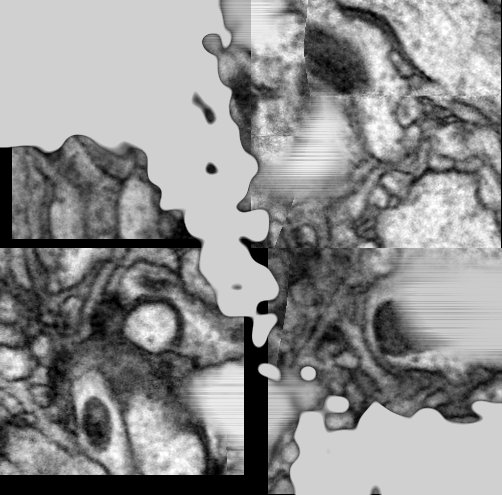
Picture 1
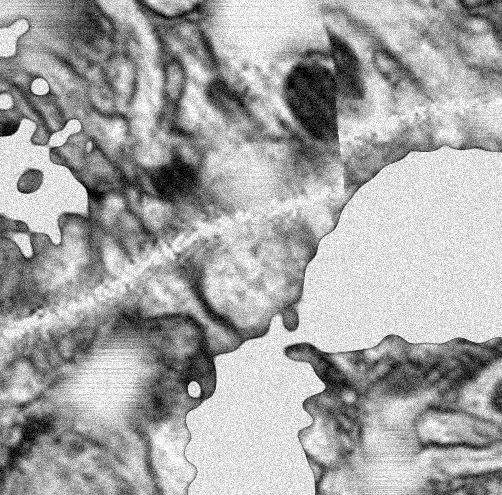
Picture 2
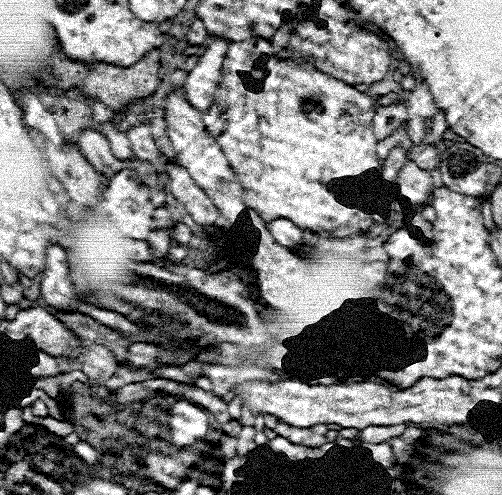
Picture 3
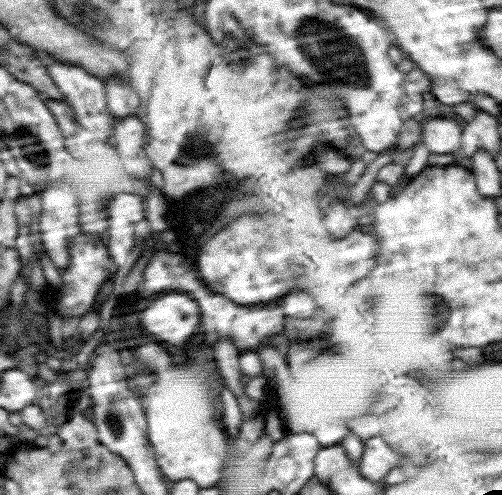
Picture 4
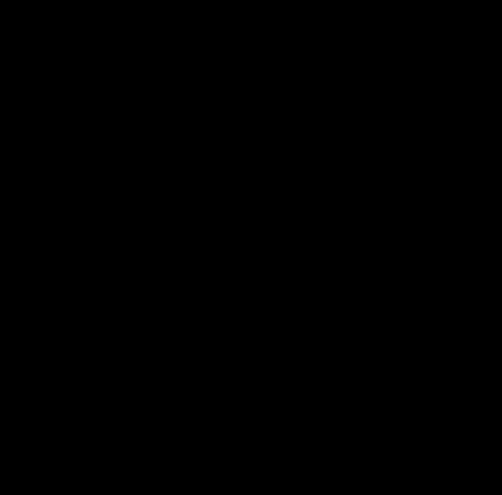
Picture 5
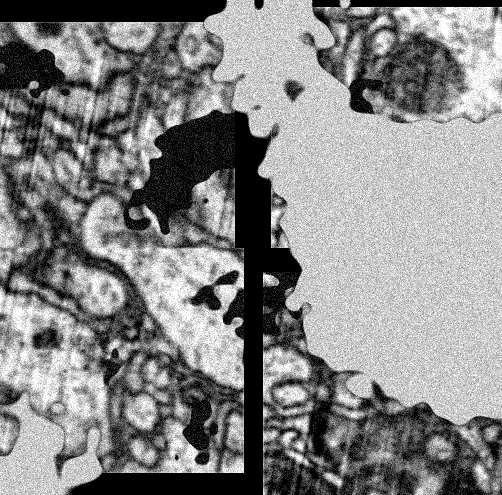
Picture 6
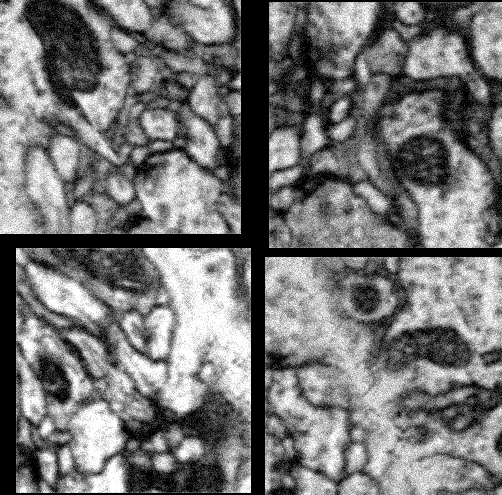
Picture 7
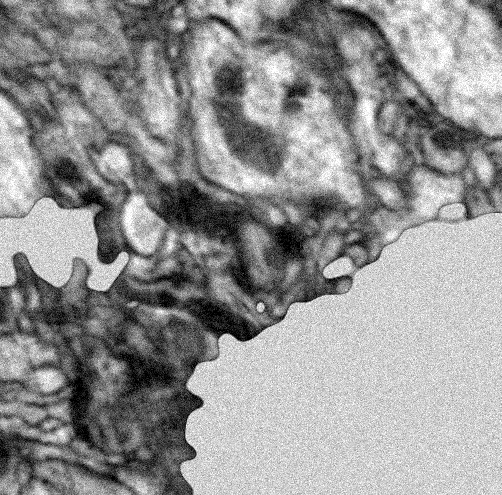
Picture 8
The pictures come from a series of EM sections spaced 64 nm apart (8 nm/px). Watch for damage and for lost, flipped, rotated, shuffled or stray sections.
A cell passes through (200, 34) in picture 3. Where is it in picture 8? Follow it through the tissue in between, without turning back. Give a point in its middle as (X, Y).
(180, 22)

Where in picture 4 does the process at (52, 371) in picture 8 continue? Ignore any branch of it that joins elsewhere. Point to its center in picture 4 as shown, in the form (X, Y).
(16, 391)

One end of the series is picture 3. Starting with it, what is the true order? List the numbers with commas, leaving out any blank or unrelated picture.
3, 6, 8, 1, 4, 2, 7

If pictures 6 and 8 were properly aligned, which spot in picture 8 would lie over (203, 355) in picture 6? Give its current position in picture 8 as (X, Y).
(453, 104)

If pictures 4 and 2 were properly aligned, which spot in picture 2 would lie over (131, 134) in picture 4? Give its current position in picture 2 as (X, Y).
(118, 136)

